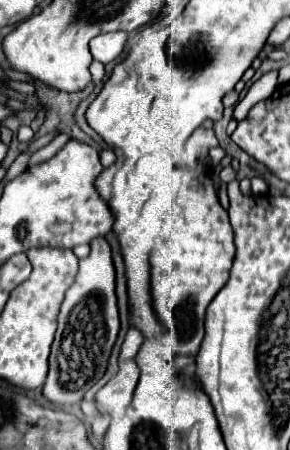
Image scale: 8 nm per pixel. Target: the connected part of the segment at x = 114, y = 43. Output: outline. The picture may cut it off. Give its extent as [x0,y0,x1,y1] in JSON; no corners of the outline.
[89,30,127,64]

